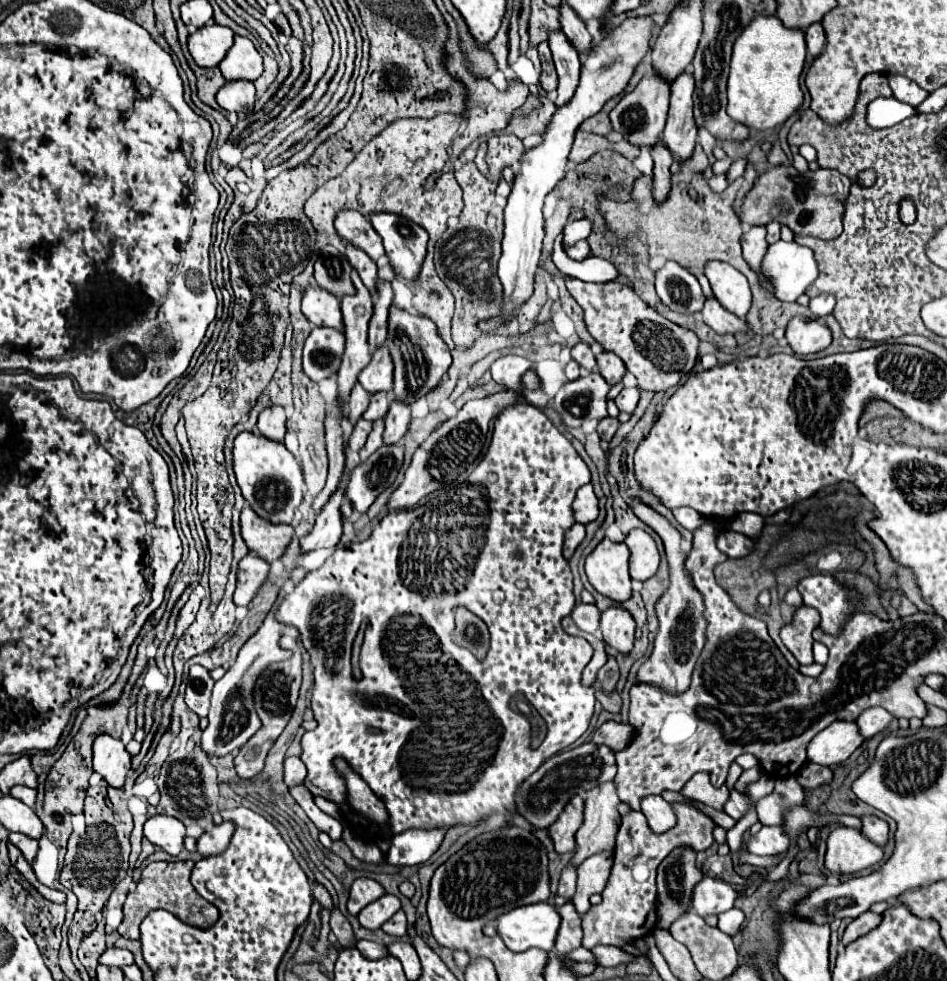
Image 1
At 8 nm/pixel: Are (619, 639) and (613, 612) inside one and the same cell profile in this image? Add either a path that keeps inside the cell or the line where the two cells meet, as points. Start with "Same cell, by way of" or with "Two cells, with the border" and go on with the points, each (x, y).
Same cell, by way of (613, 628)

